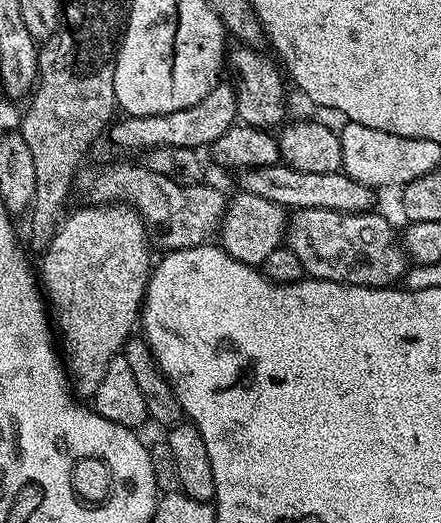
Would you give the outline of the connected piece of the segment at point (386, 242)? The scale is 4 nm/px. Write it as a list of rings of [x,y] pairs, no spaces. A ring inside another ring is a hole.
[[[307,208],[292,211],[287,222],[287,245],[299,261],[303,263],[306,275],[310,278],[342,282],[348,286],[376,286],[393,288],[404,279],[407,269],[407,255],[402,242],[393,231],[393,226],[378,212],[364,214],[348,214],[347,212],[331,212],[327,208]]]

